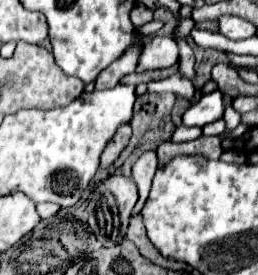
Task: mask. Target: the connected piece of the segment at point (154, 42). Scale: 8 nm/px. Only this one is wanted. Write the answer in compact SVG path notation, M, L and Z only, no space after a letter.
M155 36L143 44L135 72L167 68L167 66L173 66L177 60L179 60L177 42L173 38Z

